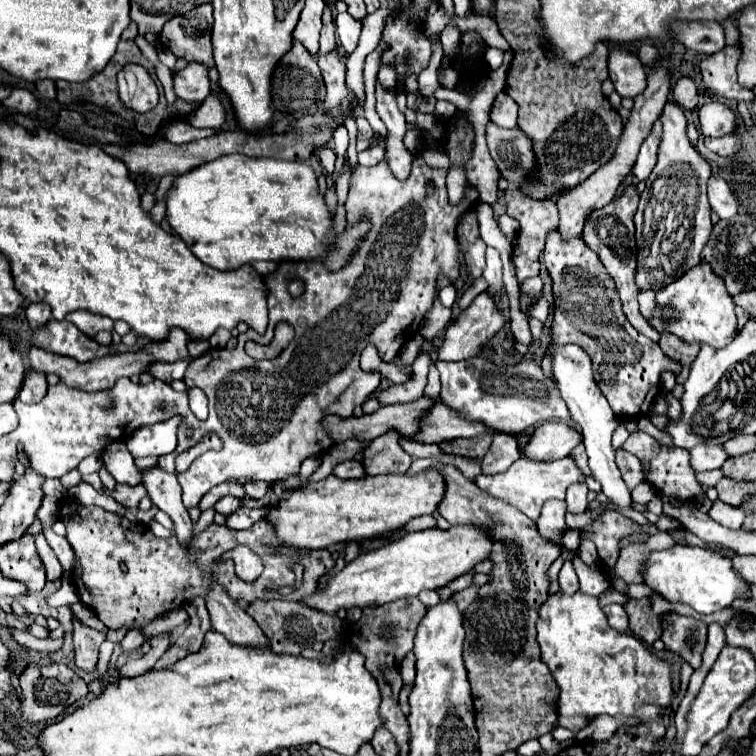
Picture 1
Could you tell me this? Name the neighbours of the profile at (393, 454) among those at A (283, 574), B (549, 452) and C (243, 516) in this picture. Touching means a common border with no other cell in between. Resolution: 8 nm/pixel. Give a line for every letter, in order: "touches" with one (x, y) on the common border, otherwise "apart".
A: apart
B: apart
C: apart

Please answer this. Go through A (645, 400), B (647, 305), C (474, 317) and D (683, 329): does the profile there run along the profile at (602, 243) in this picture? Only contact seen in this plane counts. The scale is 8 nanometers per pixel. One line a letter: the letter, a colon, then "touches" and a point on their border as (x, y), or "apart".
A: touches (617, 291)
B: touches (638, 307)
C: apart
D: touches (654, 327)

